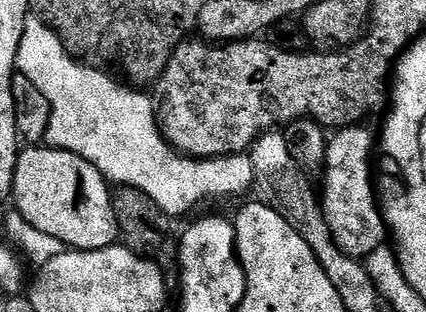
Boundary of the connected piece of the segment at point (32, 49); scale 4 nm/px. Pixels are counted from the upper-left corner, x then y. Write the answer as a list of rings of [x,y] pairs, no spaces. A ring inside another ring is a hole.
[[[30,16],[25,20],[23,40],[17,53],[17,70],[47,100],[49,109],[49,132],[47,142],[52,149],[66,150],[91,164],[110,183],[118,187],[133,186],[142,190],[161,210],[168,210],[169,217],[180,219],[181,210],[193,210],[208,198],[233,198],[254,189],[253,159],[248,153],[228,154],[222,158],[191,158],[182,156],[165,141],[157,124],[157,108],[148,93],[128,85],[117,87],[117,82],[101,70],[92,70],[92,65],[72,58],[59,36],[50,30],[40,18]]]

